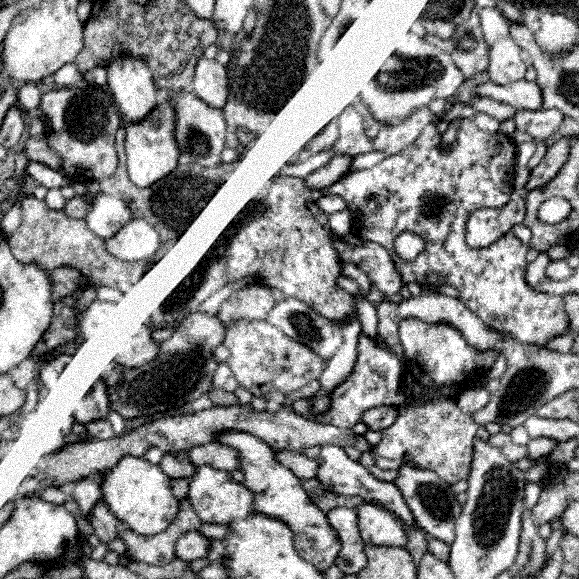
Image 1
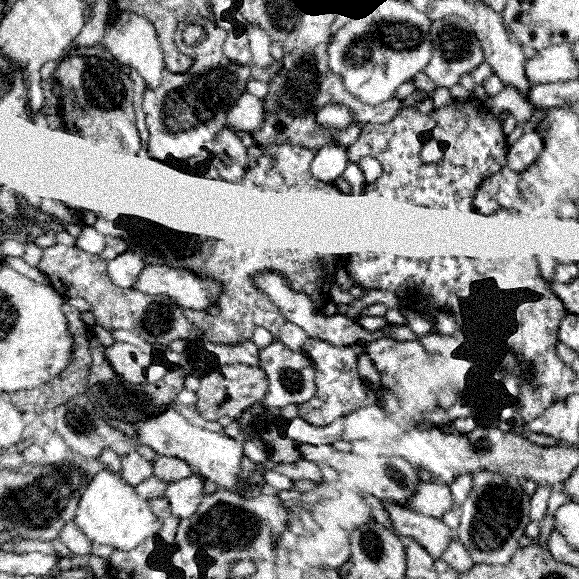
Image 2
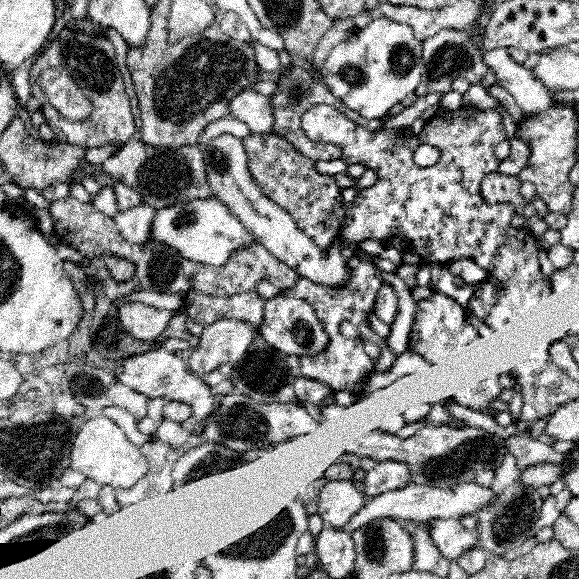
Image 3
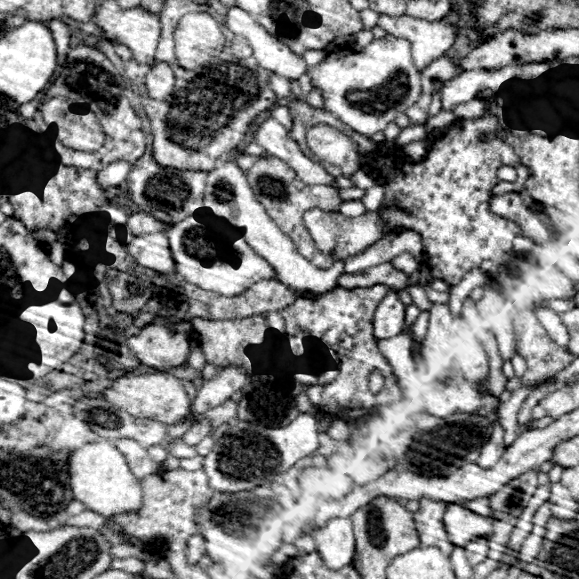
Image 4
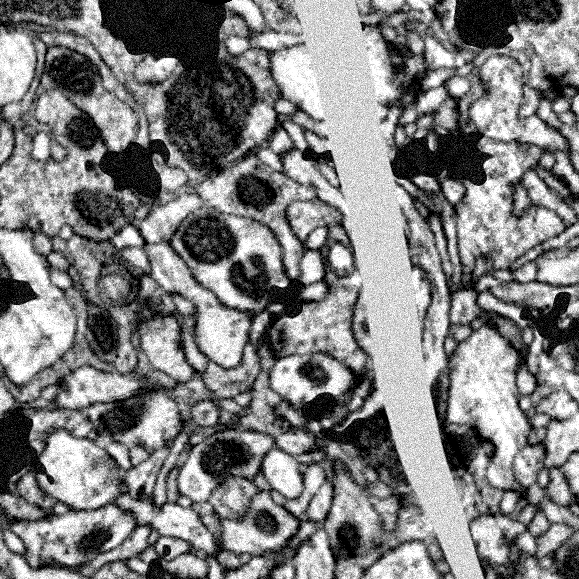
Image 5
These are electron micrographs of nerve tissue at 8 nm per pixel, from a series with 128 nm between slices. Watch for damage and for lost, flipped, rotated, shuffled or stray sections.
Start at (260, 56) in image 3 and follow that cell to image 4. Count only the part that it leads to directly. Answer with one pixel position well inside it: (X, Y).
(281, 85)

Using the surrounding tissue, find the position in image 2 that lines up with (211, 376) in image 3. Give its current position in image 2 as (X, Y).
(215, 429)

